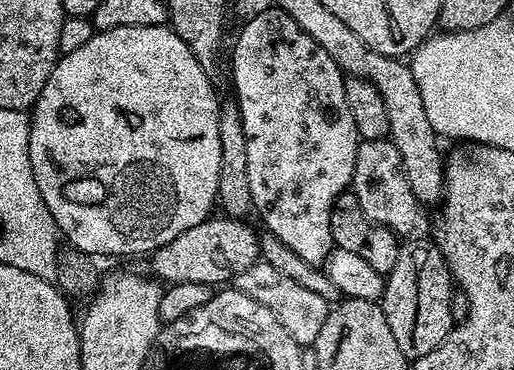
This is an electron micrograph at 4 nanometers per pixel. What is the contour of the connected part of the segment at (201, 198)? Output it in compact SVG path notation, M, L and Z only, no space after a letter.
M168 25L162 27L119 27L109 31L96 31L90 37L90 41L86 41L86 45L81 45L78 49L74 49L74 53L66 53L56 60L50 77L46 77L46 85L42 85L42 93L38 97L38 101L30 108L30 169L34 169L34 181L38 181L38 193L42 193L42 201L46 201L46 209L50 209L56 222L56 230L66 240L67 246L76 247L79 251L84 251L93 257L144 254L147 256L162 245L174 241L174 237L178 237L178 233L186 233L186 229L194 229L194 225L198 225L213 214L216 194L218 193L218 169L222 165L222 141L218 141L218 117L220 116L221 100L216 99L216 91L208 79L211 79L209 72L204 71L202 65L198 63L198 58L194 57L194 53L187 47L186 42Z

